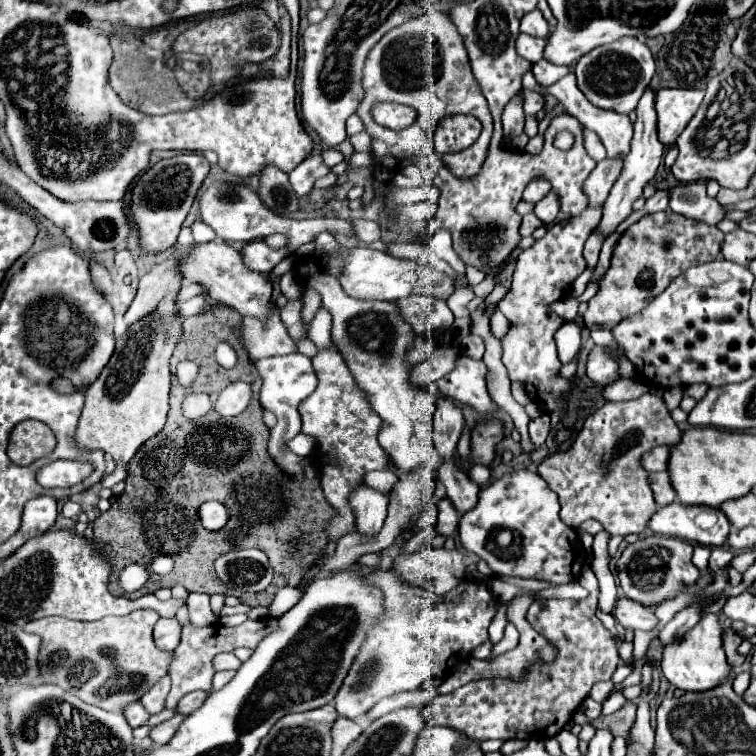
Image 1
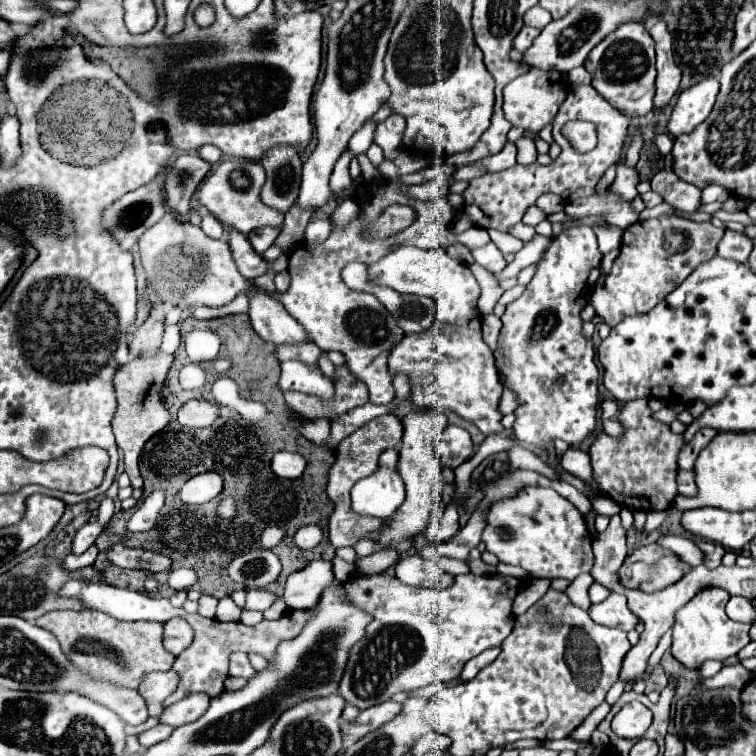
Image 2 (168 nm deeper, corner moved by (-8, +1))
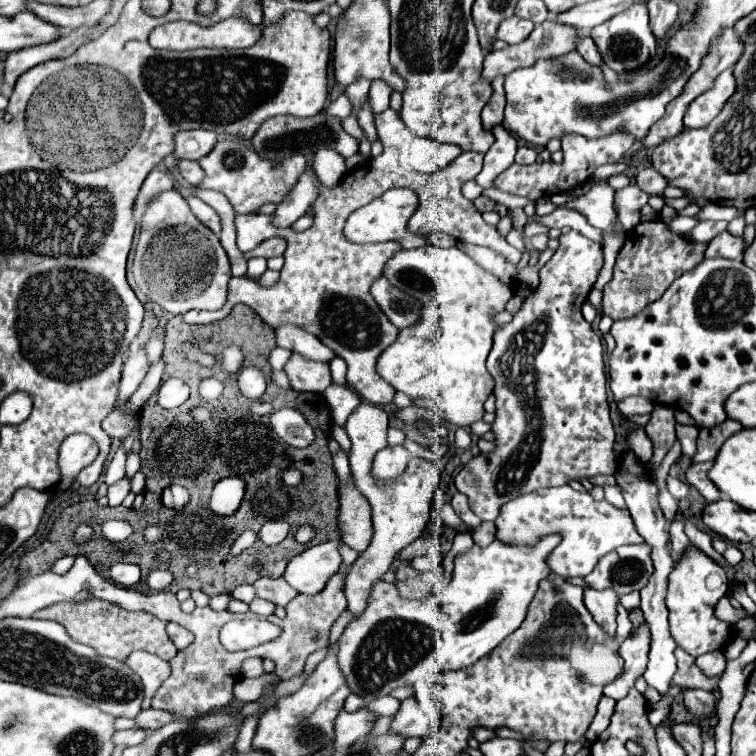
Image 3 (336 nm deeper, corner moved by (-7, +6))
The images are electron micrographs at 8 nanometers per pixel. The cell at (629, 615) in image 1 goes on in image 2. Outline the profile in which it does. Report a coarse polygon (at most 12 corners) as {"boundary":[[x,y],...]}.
{"boundary":[[612,592],[592,604],[594,622],[630,632],[640,622],[626,606],[624,594]]}

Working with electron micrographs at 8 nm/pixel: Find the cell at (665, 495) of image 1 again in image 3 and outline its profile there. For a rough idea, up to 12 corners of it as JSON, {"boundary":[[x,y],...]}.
{"boundary":[[691,465],[685,481],[705,501],[715,501],[721,493],[707,481],[707,465]]}

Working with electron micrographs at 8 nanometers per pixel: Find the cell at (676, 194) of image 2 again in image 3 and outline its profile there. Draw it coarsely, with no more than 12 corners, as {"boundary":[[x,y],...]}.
{"boundary":[[653,167],[637,173],[637,185],[649,195],[661,195],[669,183]]}

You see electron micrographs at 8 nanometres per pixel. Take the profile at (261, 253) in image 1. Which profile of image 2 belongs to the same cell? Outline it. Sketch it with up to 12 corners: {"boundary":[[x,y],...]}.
{"boundary":[[238,230],[228,234],[232,258],[248,280],[270,264],[252,250]]}

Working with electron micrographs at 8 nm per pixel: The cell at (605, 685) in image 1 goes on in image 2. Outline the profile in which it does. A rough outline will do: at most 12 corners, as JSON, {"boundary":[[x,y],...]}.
{"boundary":[[602,702],[570,738],[576,742],[590,742],[592,732],[610,712]]}

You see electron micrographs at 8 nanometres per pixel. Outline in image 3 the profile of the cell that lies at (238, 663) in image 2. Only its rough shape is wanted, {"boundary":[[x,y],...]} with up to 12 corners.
{"boundary":[[245,659],[241,665],[243,677],[263,675],[261,659]]}

